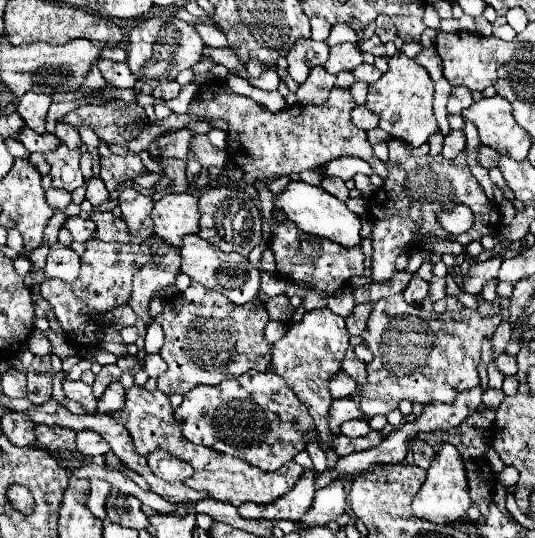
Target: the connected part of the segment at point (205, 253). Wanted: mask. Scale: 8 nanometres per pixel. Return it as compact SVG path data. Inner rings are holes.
M185 235L183 247L181 247L181 273L189 275L193 281L201 283L207 289L215 289L223 293L227 299L231 299L237 305L249 303L257 299L259 293L259 281L261 273L255 269L249 259L241 253L223 253L221 249L213 247L199 235Z

